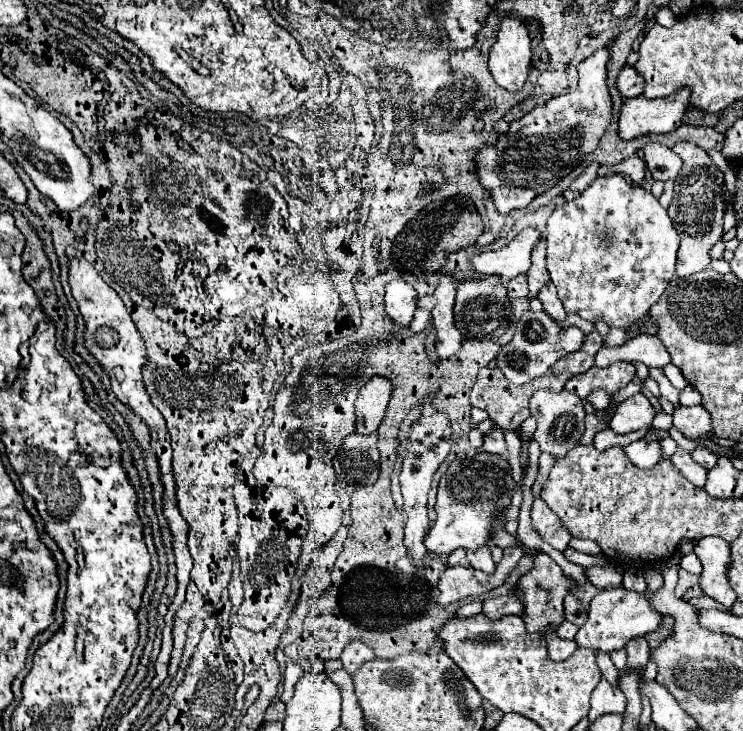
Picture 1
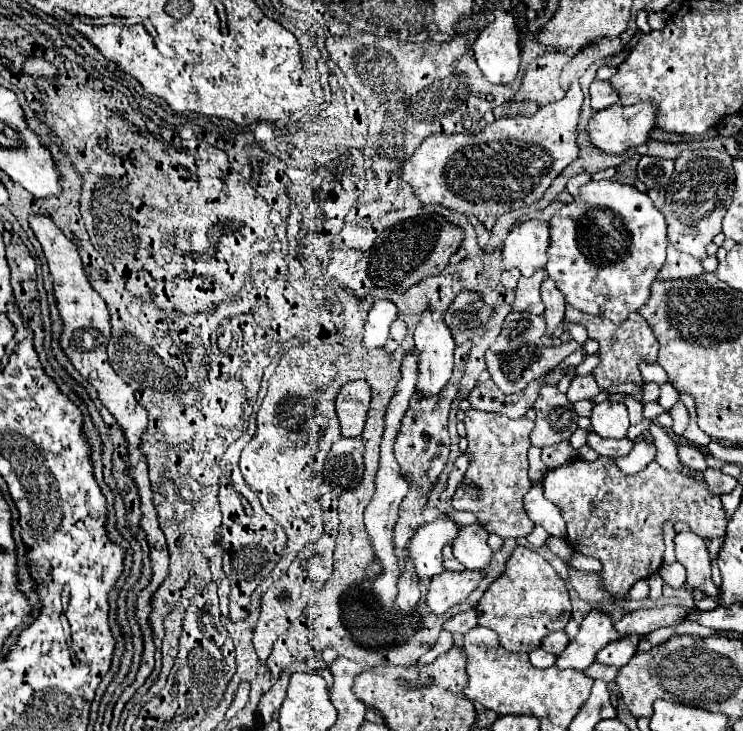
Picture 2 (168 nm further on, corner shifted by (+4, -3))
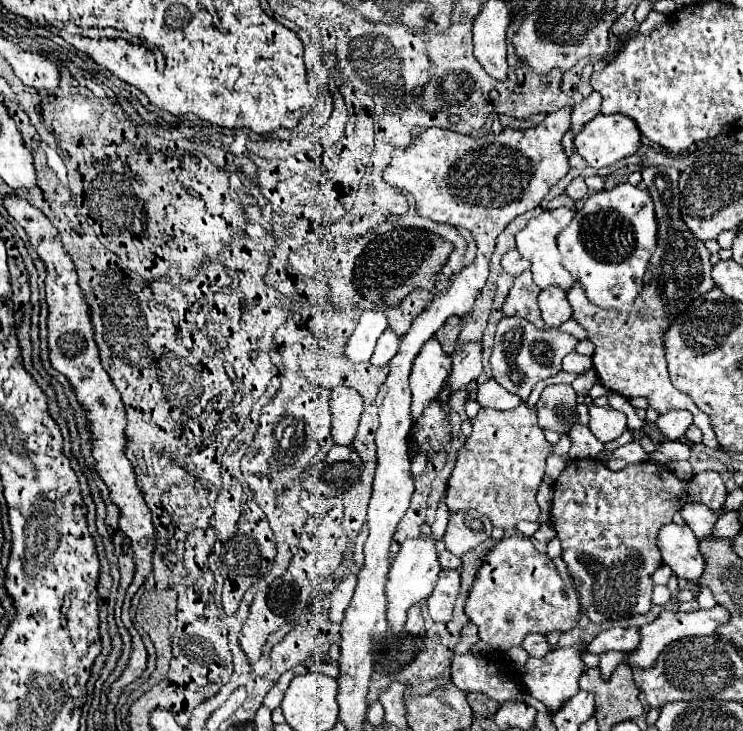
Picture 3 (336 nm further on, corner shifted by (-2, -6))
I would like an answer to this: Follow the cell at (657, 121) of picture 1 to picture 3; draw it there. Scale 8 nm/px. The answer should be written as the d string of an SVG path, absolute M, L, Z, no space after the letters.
M596 115L574 137L574 147L576 147L576 153L590 167L602 169L602 167L608 167L608 165L616 163L618 159L634 155L640 147L640 131L636 129L634 121L630 121L628 117L622 117L622 115Z

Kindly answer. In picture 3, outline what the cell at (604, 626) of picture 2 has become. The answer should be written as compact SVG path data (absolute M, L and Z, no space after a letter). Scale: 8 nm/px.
M576 645L576 647L558 647L552 653L548 653L546 657L530 657L526 661L526 665L520 669L520 681L524 685L524 689L528 689L528 693L532 697L536 697L540 703L544 703L548 715L554 715L570 697L574 697L578 693L578 679L582 675L582 671L586 667L582 667L580 661L580 653L586 651L586 645Z

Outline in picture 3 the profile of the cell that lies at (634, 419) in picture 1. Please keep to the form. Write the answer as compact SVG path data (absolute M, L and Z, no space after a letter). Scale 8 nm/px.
M590 405L590 421L588 429L600 443L614 441L626 431L626 415L612 407L596 407Z

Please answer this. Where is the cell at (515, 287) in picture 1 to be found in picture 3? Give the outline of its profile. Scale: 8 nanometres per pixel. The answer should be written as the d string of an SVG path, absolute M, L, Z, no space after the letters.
M510 249L502 255L502 267L504 267L504 271L508 271L510 275L516 277L518 273L530 269L530 263L516 249Z

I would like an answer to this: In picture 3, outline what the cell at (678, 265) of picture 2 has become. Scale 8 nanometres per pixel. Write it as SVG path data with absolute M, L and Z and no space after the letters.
M646 167L642 169L642 181L646 183L650 197L654 201L656 221L658 221L658 241L656 251L650 255L648 271L644 275L644 287L640 289L634 305L622 309L604 309L586 297L584 289L576 283L568 291L568 301L574 309L572 319L576 319L586 331L588 339L594 343L594 369L604 387L626 399L644 397L652 409L666 413L670 409L688 409L698 415L700 411L692 399L680 393L672 383L666 369L664 357L664 331L676 321L680 313L696 299L714 287L710 277L710 253L704 241L696 239L680 215L680 173L672 167Z

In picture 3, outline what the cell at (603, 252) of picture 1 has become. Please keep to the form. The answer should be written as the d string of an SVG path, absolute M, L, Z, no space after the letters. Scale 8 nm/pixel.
M624 183L588 197L572 223L558 235L558 249L564 257L562 265L574 273L592 303L618 307L634 303L640 293L650 253L654 253L654 241L654 205L648 191Z

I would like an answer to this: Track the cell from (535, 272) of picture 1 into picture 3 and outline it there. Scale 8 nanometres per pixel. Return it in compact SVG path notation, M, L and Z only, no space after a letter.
M524 271L522 275L518 275L504 301L504 307L502 307L504 317L522 317L532 325L536 325L538 329L544 329L544 321L540 317L540 309L536 303L538 293L540 293L540 287L532 281L530 271Z

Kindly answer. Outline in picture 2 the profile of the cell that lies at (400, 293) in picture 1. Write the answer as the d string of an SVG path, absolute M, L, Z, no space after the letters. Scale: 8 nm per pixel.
M380 298L372 304L368 318L366 318L366 330L364 330L364 346L378 348L384 346L390 336L390 326L398 318L398 308L392 300Z

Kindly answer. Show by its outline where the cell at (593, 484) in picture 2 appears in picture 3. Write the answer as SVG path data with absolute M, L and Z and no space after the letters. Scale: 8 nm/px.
M598 459L570 461L560 477L554 481L554 499L550 509L550 521L562 543L562 559L574 579L582 611L592 623L622 621L632 615L644 615L652 607L652 573L662 565L662 555L656 547L658 529L672 521L672 515L686 503L704 503L718 511L724 505L726 489L718 473L704 471L694 475L692 481L682 481L670 473L666 465L654 465L650 461L630 465L622 471L610 471Z

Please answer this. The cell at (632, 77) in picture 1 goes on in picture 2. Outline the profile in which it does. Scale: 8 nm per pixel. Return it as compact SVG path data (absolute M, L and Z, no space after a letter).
M594 80L590 86L590 94L592 94L592 106L596 110L604 110L620 102L620 96L616 96L616 90L610 84L610 80Z

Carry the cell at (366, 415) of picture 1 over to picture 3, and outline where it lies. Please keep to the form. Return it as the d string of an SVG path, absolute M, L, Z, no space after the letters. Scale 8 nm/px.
M336 387L330 393L330 411L332 411L332 439L336 445L350 445L358 429L358 417L362 415L362 397L352 387Z

